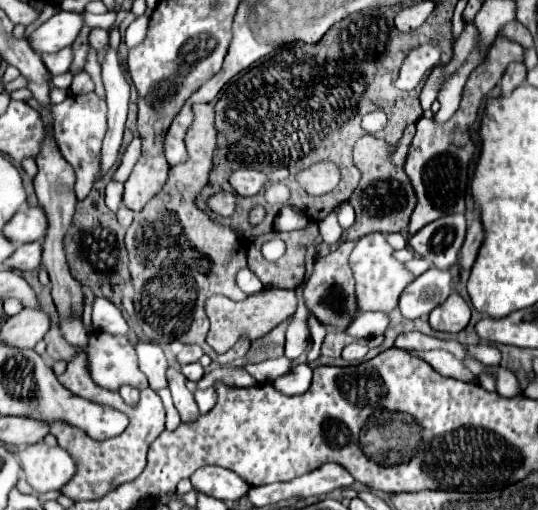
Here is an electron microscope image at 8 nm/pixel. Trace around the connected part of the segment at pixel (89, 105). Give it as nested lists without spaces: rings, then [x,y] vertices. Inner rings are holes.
[[[96,93],[70,95],[64,103],[52,105],[52,117],[58,149],[76,171],[76,197],[78,201],[82,201],[90,193],[98,173],[100,147],[106,133],[106,103]]]

